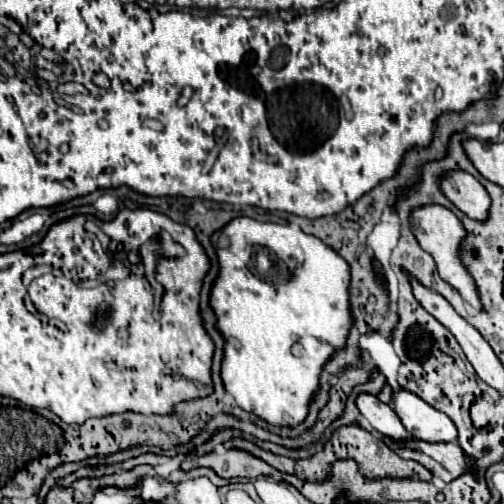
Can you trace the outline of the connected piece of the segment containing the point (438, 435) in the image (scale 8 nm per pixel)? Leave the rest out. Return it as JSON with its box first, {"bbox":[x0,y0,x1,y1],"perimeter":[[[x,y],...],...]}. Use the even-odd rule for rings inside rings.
{"bbox":[390,390,458,444],"perimeter":[[[398,390],[394,392],[394,400],[390,406],[396,410],[396,414],[400,414],[400,420],[404,422],[406,430],[412,430],[418,440],[438,444],[454,442],[458,438],[454,422],[426,402],[420,402],[416,394]]]}

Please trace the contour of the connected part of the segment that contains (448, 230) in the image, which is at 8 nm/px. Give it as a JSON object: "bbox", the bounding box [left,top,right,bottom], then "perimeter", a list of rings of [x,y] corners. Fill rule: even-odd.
{"bbox":[410,206,482,312],"perimeter":[[[422,206],[418,210],[412,212],[412,218],[410,218],[410,226],[412,226],[412,232],[416,236],[416,240],[420,242],[420,246],[432,254],[436,266],[438,266],[438,272],[440,272],[440,278],[444,278],[448,284],[452,284],[460,294],[462,298],[472,304],[478,312],[482,310],[482,302],[480,302],[480,296],[478,296],[478,288],[476,288],[476,282],[474,278],[470,276],[470,272],[466,270],[466,266],[462,264],[460,260],[460,248],[462,248],[462,242],[466,238],[466,228],[462,226],[462,222],[444,206]]]}

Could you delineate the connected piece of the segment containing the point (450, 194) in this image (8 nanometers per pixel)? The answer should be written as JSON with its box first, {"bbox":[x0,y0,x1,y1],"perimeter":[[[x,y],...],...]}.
{"bbox":[440,172,490,222],"perimeter":[[[448,172],[440,180],[446,198],[468,218],[484,222],[490,214],[490,196],[484,186],[466,172]]]}

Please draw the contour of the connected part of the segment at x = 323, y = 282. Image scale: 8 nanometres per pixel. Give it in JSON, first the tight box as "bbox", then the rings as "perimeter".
{"bbox":[210,218,354,428],"perimeter":[[[234,218],[224,230],[224,236],[228,236],[230,244],[226,248],[216,248],[218,252],[218,260],[220,260],[220,274],[212,286],[210,292],[210,304],[216,310],[218,316],[218,328],[226,338],[226,346],[224,346],[224,362],[222,362],[222,380],[224,380],[224,388],[228,394],[232,394],[232,398],[236,400],[236,404],[246,410],[256,414],[258,418],[270,422],[272,426],[278,428],[292,428],[298,426],[306,420],[308,410],[310,410],[310,402],[314,400],[318,388],[320,388],[320,374],[324,364],[340,350],[346,346],[348,340],[348,332],[350,326],[354,322],[352,314],[350,314],[350,264],[338,254],[334,252],[330,246],[326,246],[322,240],[318,240],[316,236],[304,234],[298,226],[288,226],[288,224],[264,224],[252,218]]]}

